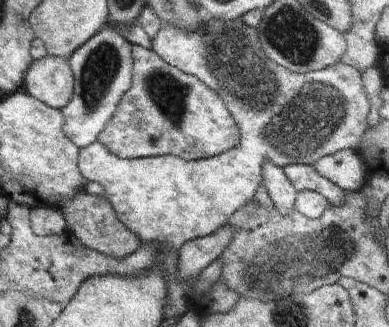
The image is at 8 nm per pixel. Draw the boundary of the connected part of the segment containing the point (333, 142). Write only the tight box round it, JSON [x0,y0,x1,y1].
[78,17,370,255]

